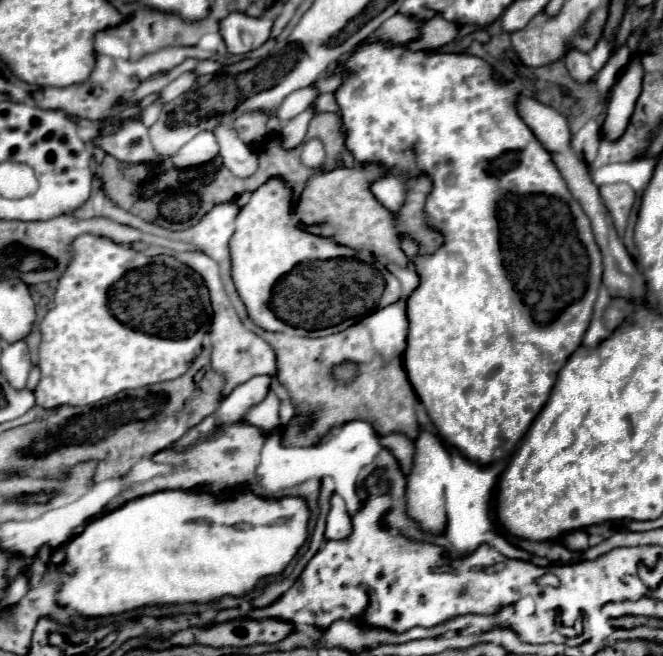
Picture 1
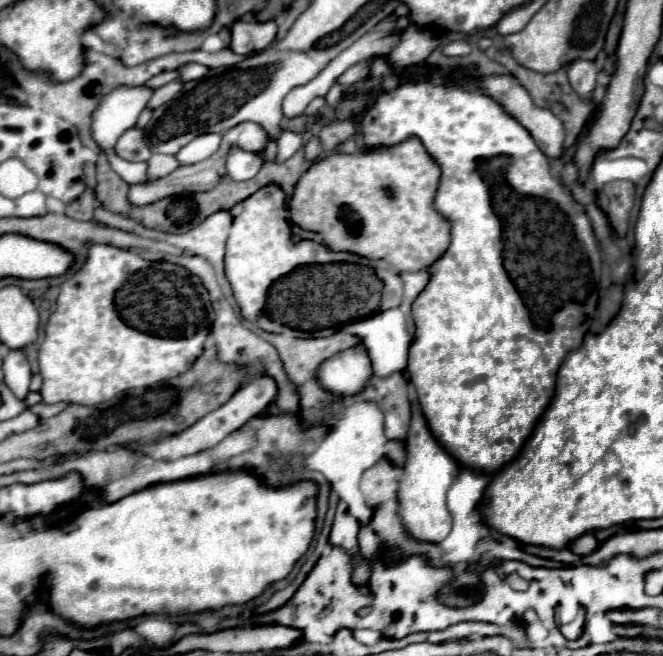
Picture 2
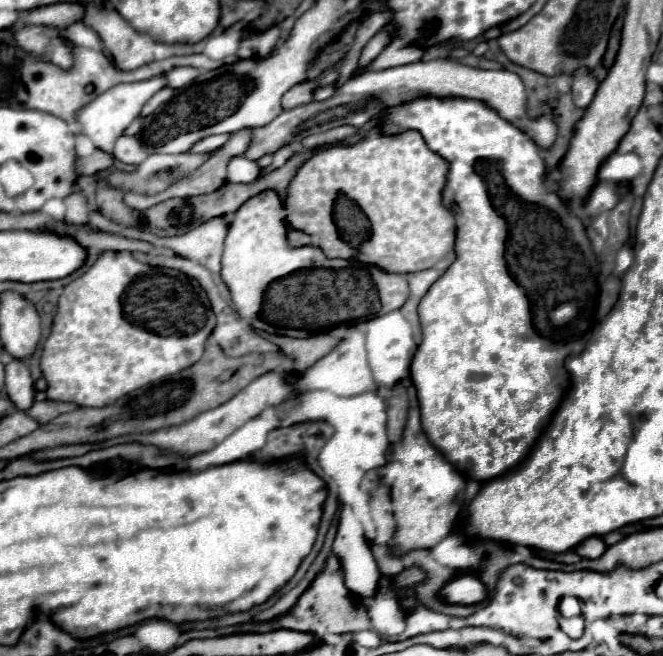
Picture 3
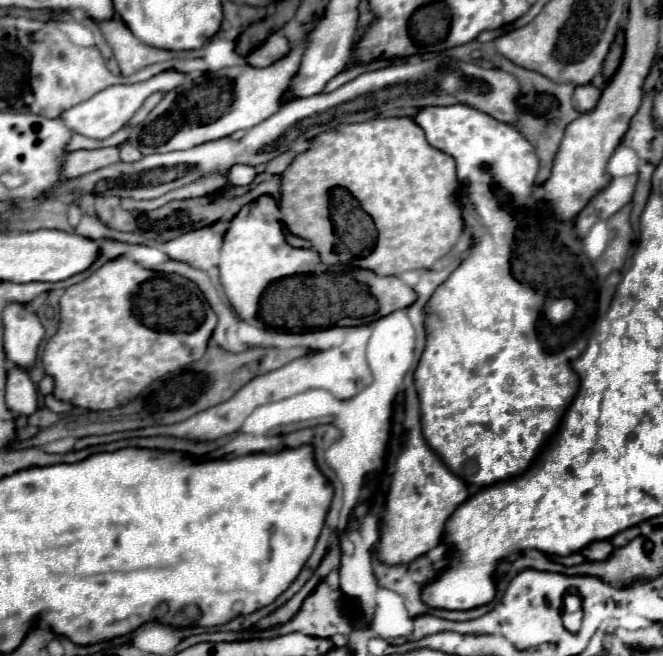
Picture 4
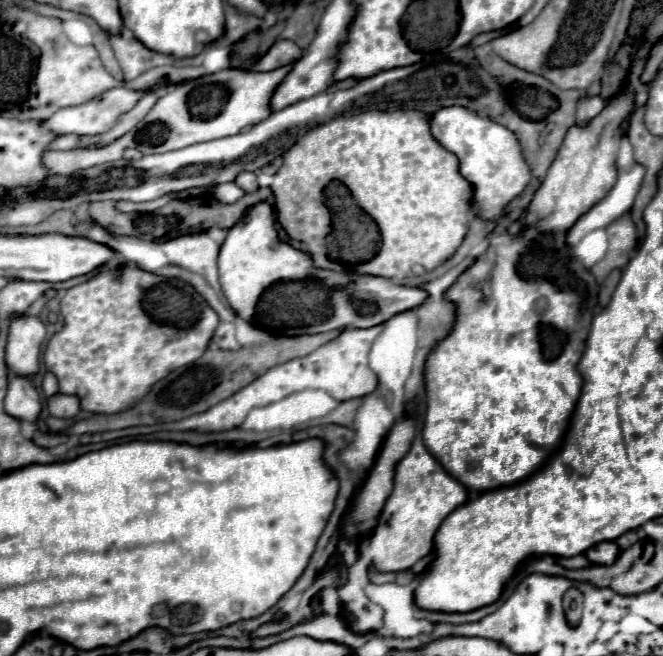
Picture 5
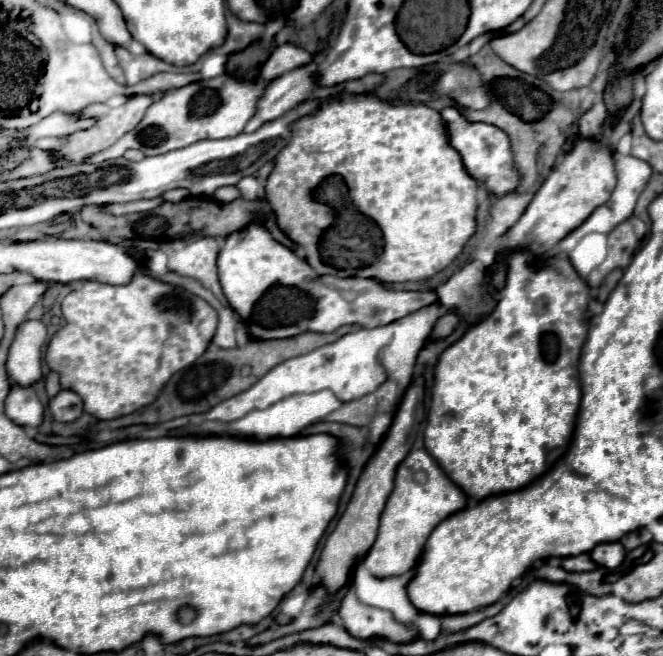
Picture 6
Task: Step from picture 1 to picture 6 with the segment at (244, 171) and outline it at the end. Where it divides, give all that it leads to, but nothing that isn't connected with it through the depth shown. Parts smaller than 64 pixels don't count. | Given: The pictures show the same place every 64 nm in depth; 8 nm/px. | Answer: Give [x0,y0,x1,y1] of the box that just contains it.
[236,176,264,200]

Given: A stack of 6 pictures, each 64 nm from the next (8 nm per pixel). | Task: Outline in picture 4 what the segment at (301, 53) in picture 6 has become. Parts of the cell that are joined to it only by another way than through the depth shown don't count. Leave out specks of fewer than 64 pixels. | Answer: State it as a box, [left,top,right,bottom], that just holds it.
[246,32,290,68]

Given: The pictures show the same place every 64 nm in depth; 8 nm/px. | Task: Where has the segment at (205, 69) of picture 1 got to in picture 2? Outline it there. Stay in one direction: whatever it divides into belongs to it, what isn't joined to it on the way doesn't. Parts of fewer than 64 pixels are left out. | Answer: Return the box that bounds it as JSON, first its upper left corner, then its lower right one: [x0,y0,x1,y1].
[178,64,208,82]

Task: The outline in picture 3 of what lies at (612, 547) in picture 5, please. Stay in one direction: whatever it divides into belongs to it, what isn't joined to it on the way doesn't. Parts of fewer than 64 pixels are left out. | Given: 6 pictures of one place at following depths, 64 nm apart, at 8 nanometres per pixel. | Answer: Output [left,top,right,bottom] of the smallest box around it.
[574,538,608,558]

